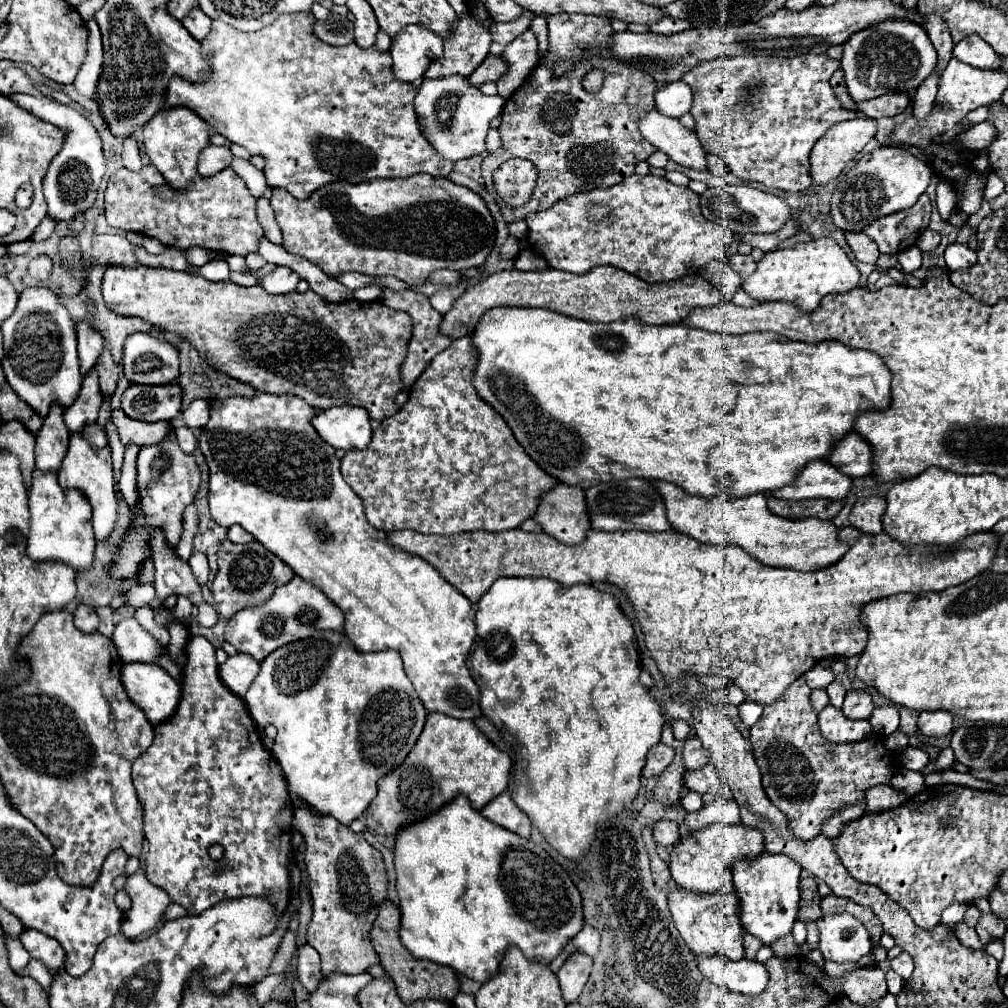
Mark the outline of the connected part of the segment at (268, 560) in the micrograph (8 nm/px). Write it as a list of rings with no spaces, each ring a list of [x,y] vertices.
[[[224,541],[218,549],[218,567],[220,569],[212,583],[212,593],[216,599],[218,615],[224,619],[230,619],[234,613],[238,613],[244,607],[260,605],[274,593],[274,589],[278,585],[284,585],[294,575],[294,571],[284,561],[274,557],[258,541],[246,543],[246,545],[236,545],[236,543]]]

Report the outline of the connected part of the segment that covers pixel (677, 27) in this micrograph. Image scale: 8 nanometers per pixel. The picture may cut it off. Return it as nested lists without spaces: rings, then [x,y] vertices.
[[[666,15],[662,21],[654,23],[654,25],[650,27],[650,31],[660,33],[660,35],[672,35],[672,33],[684,31],[684,29],[688,29],[688,27],[690,27],[688,21],[684,21],[684,19],[674,19],[674,17],[668,17],[668,15]]]

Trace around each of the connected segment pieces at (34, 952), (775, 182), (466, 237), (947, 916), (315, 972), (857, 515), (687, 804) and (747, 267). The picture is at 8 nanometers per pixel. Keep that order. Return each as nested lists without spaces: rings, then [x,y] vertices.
[[[24,929],[18,939],[32,957],[42,959],[46,963],[50,973],[54,973],[54,969],[64,969],[64,949],[52,937],[46,937],[36,929]]]
[[[796,55],[796,57],[720,57],[698,63],[682,81],[690,85],[694,103],[690,115],[696,121],[696,135],[706,153],[724,157],[732,173],[744,181],[756,181],[770,189],[804,191],[812,185],[810,177],[810,151],[818,137],[826,133],[834,123],[856,119],[856,111],[842,109],[840,99],[830,87],[832,73],[840,67],[840,61],[824,55]]]
[[[428,173],[408,179],[374,179],[366,183],[330,183],[310,199],[298,201],[286,189],[272,189],[270,205],[284,233],[284,249],[306,257],[326,275],[356,271],[370,277],[396,277],[410,287],[420,287],[438,269],[470,269],[480,267],[490,255],[496,241],[496,225],[484,199],[468,187],[456,185],[446,177]]]
[[[954,903],[954,905],[946,907],[944,913],[942,913],[942,923],[952,929],[958,921],[962,921],[966,909],[968,909],[968,903]]]
[[[304,945],[298,949],[298,977],[308,993],[312,993],[318,981],[322,979],[320,955],[310,945]]]
[[[882,497],[858,499],[852,507],[850,523],[852,523],[852,527],[856,527],[864,533],[880,533],[884,509],[886,509],[886,499],[882,499]]]
[[[688,791],[688,795],[682,799],[682,805],[684,805],[684,809],[686,811],[698,811],[700,807],[702,807],[702,797],[698,795],[698,793],[694,793],[694,791]]]
[[[740,253],[732,255],[728,263],[740,277],[748,277],[750,273],[754,273],[754,267],[756,267],[756,261],[752,259],[752,255],[740,255]]]

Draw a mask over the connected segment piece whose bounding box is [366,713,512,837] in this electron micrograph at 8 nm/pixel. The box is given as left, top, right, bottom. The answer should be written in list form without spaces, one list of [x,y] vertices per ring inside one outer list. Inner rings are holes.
[[[428,713],[424,731],[410,757],[392,773],[378,779],[378,795],[366,809],[366,827],[374,833],[394,837],[402,825],[434,813],[458,793],[464,793],[472,807],[480,811],[492,797],[508,789],[510,767],[510,755],[500,751],[472,721]]]

